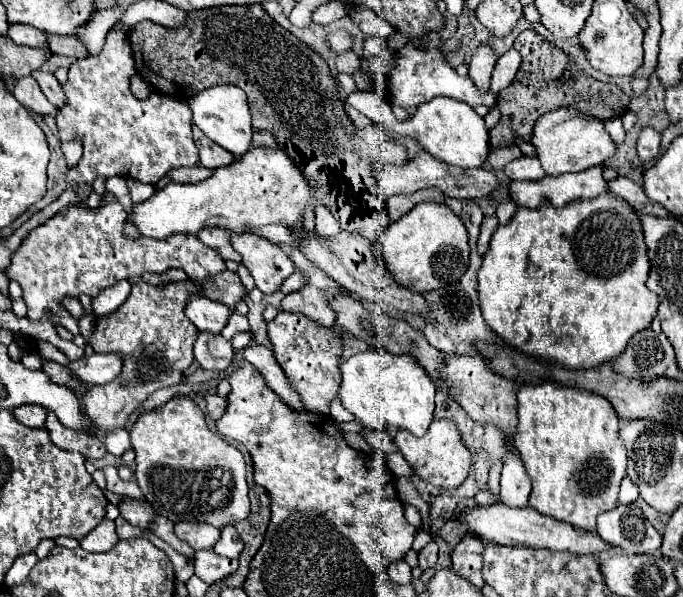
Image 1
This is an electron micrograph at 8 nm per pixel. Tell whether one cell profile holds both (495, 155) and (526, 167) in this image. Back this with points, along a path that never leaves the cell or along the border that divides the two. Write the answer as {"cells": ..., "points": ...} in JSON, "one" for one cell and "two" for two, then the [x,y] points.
{"cells":"two","points":[[503,171],[503,167],[506,167],[508,164],[511,164],[514,160],[521,158],[523,155]]}

